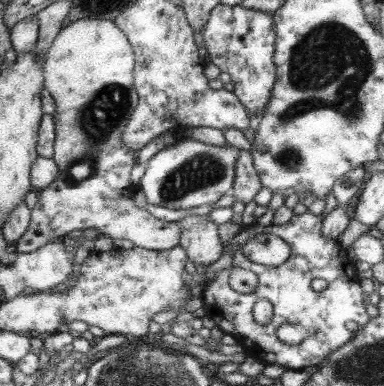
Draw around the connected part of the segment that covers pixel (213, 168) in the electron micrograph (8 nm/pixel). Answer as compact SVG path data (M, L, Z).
M192 138L179 140L162 147L146 162L139 190L143 191L148 203L173 210L204 204L214 206L223 195L230 194L234 189L237 160L240 160L241 152L241 148L231 144L215 146Z

